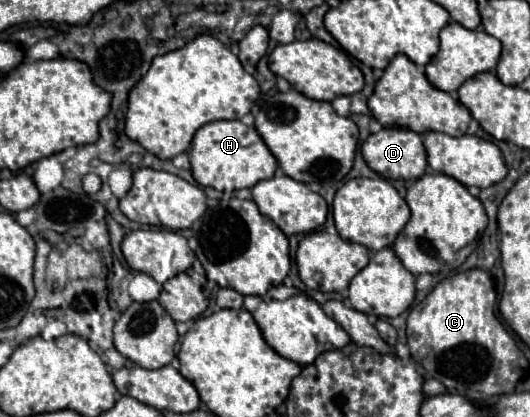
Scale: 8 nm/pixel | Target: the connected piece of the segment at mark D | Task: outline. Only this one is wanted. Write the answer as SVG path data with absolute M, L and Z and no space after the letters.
M381 128L363 142L361 154L367 166L387 180L417 180L427 170L427 152L423 148L421 136L405 128Z

